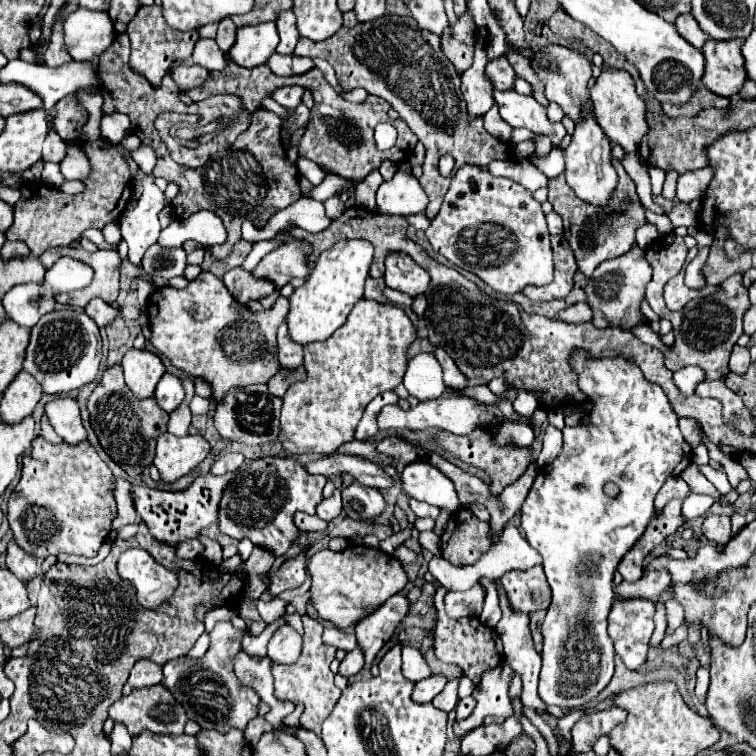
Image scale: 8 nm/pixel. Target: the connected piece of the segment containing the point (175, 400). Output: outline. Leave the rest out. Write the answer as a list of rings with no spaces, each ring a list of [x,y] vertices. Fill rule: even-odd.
[[[164,373],[164,377],[160,379],[158,387],[156,387],[156,393],[154,393],[156,401],[160,403],[160,407],[168,413],[172,413],[184,399],[184,389],[182,389],[182,383],[176,375],[170,375],[170,373]]]

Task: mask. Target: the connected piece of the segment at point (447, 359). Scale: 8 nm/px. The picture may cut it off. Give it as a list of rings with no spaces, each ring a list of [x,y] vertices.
[[[436,347],[434,355],[436,355],[436,359],[440,361],[440,365],[442,365],[442,369],[444,369],[444,383],[446,383],[448,387],[466,389],[466,387],[468,387],[468,379],[466,379],[466,375],[462,375],[462,371],[458,371],[454,359],[452,359],[444,349],[440,349],[440,347]]]

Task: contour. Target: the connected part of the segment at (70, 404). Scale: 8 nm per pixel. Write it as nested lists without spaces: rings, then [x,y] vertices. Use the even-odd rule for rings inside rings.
[[[58,397],[50,403],[46,403],[46,417],[50,419],[50,425],[54,431],[66,441],[66,443],[82,443],[88,439],[88,433],[82,425],[80,409],[76,399],[72,397]]]

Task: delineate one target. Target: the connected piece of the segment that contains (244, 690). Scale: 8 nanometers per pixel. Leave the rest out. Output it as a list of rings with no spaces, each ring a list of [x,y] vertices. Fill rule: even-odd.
[[[222,621],[214,627],[210,649],[204,657],[172,659],[164,665],[162,683],[172,691],[176,701],[182,703],[188,719],[204,729],[216,729],[220,733],[226,733],[232,727],[244,729],[246,723],[258,715],[260,697],[250,687],[244,687],[232,671],[232,659],[242,651],[242,637],[246,633],[248,629],[236,629],[232,623]]]

